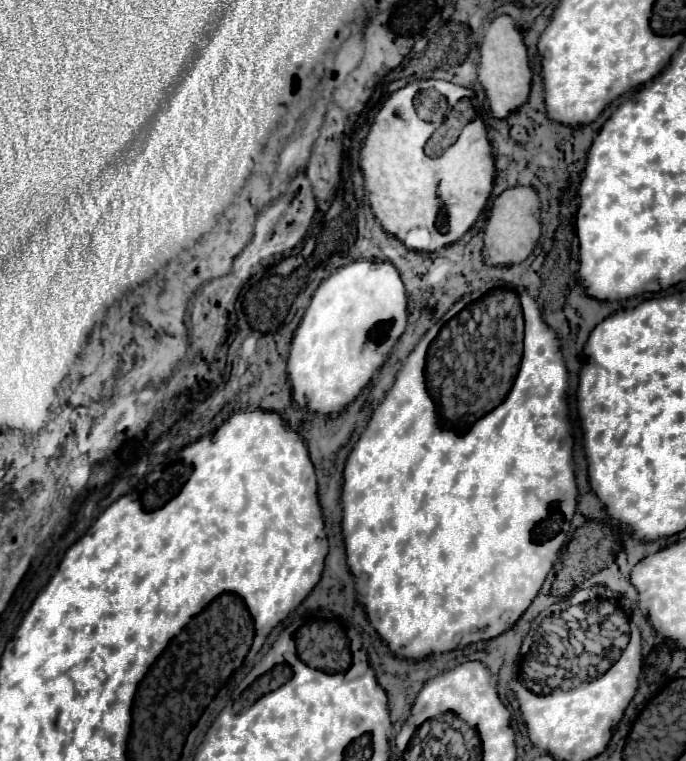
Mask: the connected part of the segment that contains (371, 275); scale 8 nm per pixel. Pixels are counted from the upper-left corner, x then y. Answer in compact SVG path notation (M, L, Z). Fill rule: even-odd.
M361 259L337 269L315 291L291 341L287 375L295 405L319 415L341 413L385 363L405 323L405 287L391 263ZM383 325L389 329L381 331Z

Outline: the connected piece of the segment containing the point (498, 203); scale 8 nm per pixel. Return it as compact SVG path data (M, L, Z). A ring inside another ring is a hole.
M513 187L503 191L491 207L489 221L485 227L485 247L483 247L483 261L491 267L509 267L519 261L525 261L541 235L539 223L539 197L537 191L531 187Z

